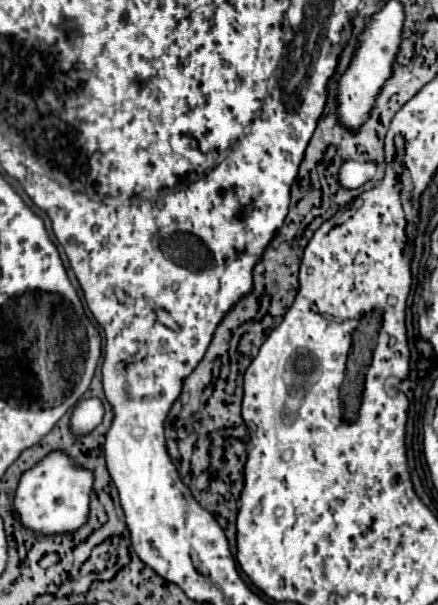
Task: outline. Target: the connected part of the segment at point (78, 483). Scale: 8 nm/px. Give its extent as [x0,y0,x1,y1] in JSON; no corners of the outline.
[16,451,92,535]

